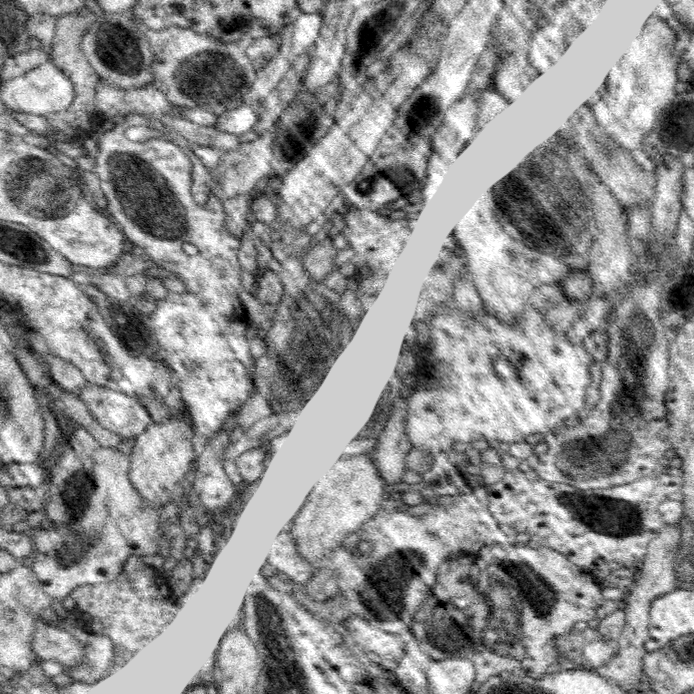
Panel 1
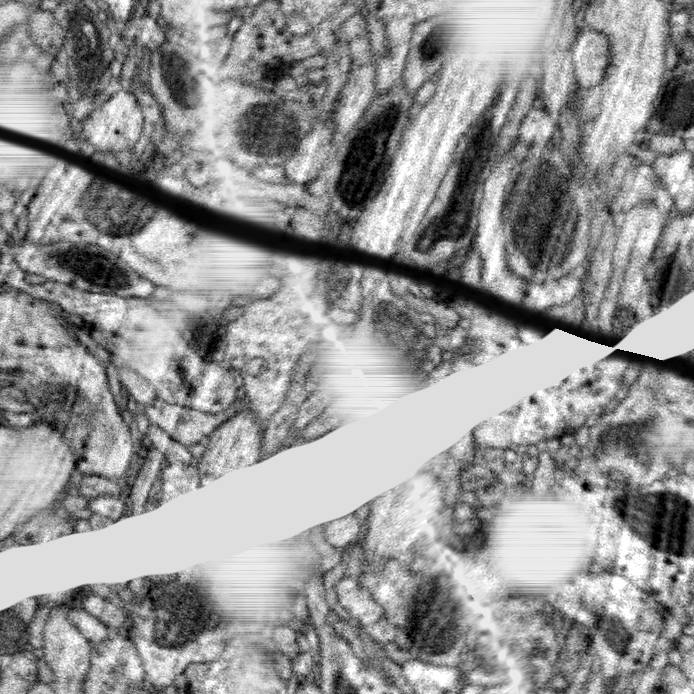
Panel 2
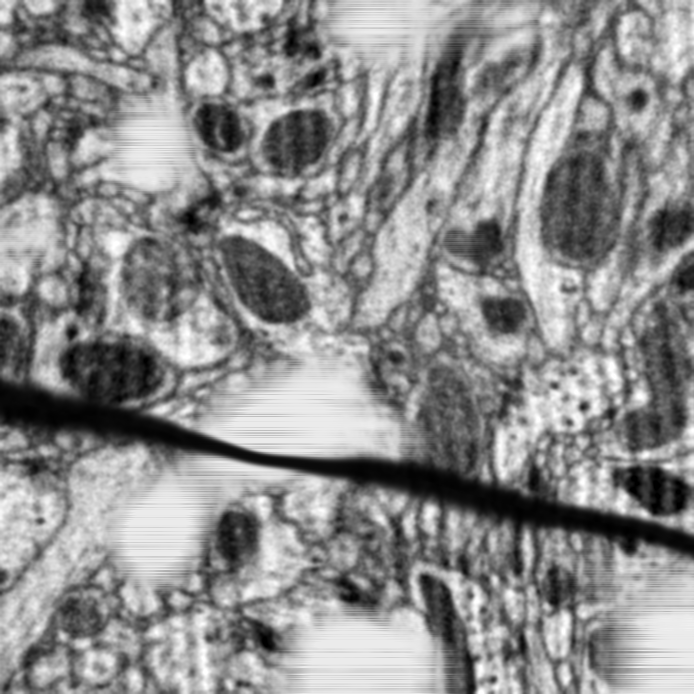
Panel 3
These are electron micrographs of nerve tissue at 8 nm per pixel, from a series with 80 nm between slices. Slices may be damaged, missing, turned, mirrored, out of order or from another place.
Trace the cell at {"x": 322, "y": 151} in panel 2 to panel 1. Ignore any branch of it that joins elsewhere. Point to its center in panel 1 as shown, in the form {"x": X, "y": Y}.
{"x": 237, "y": 122}

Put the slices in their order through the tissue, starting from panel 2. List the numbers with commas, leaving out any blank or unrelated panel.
2, 1, 3

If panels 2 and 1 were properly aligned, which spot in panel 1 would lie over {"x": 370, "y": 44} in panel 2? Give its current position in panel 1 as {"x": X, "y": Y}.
{"x": 319, "y": 15}

